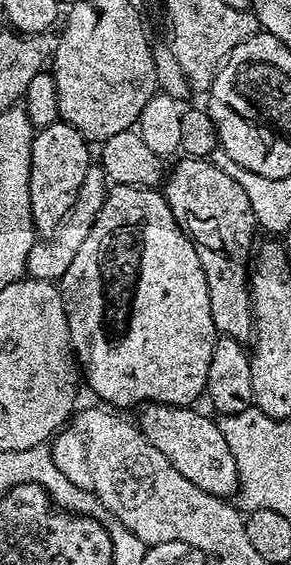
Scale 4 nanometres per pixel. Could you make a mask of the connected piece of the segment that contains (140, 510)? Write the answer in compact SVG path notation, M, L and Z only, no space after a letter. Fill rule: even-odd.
M78 410L54 436L51 454L57 469L75 487L91 493L96 502L115 517L118 524L133 531L149 547L165 542L184 542L195 547L207 545L241 545L249 546L247 524L242 512L222 497L211 496L190 483L171 463L169 459L153 447L136 424L131 424L110 410Z

